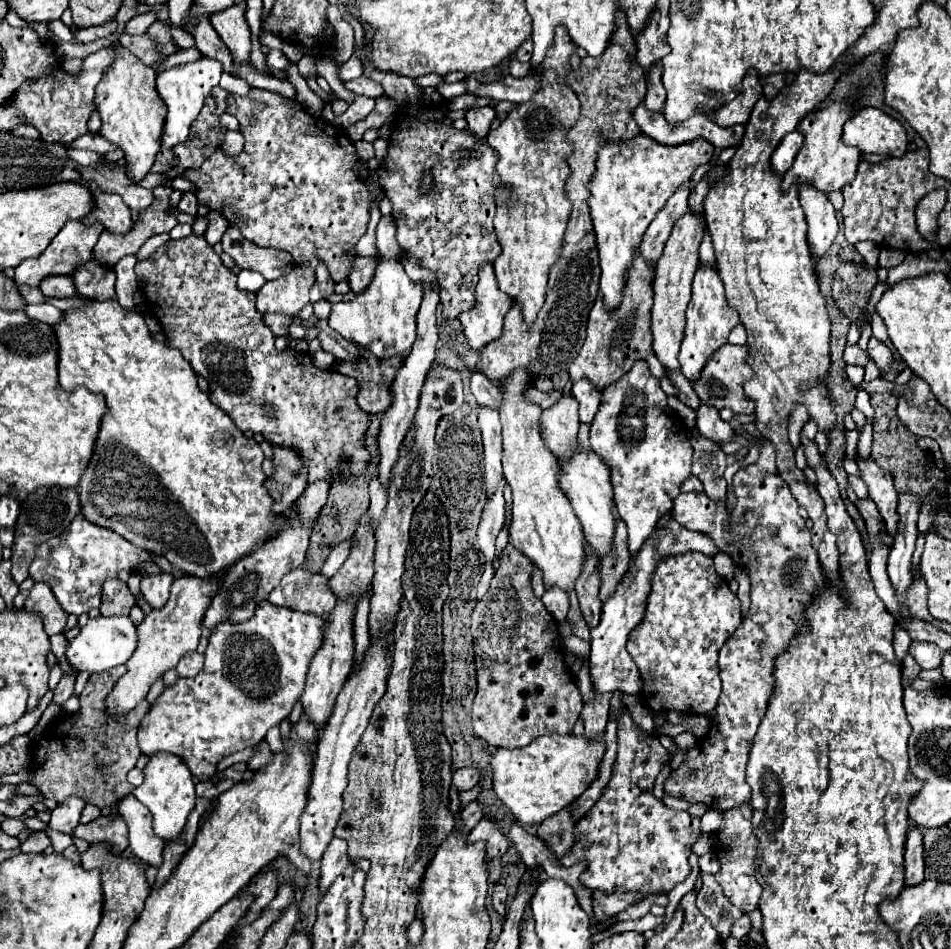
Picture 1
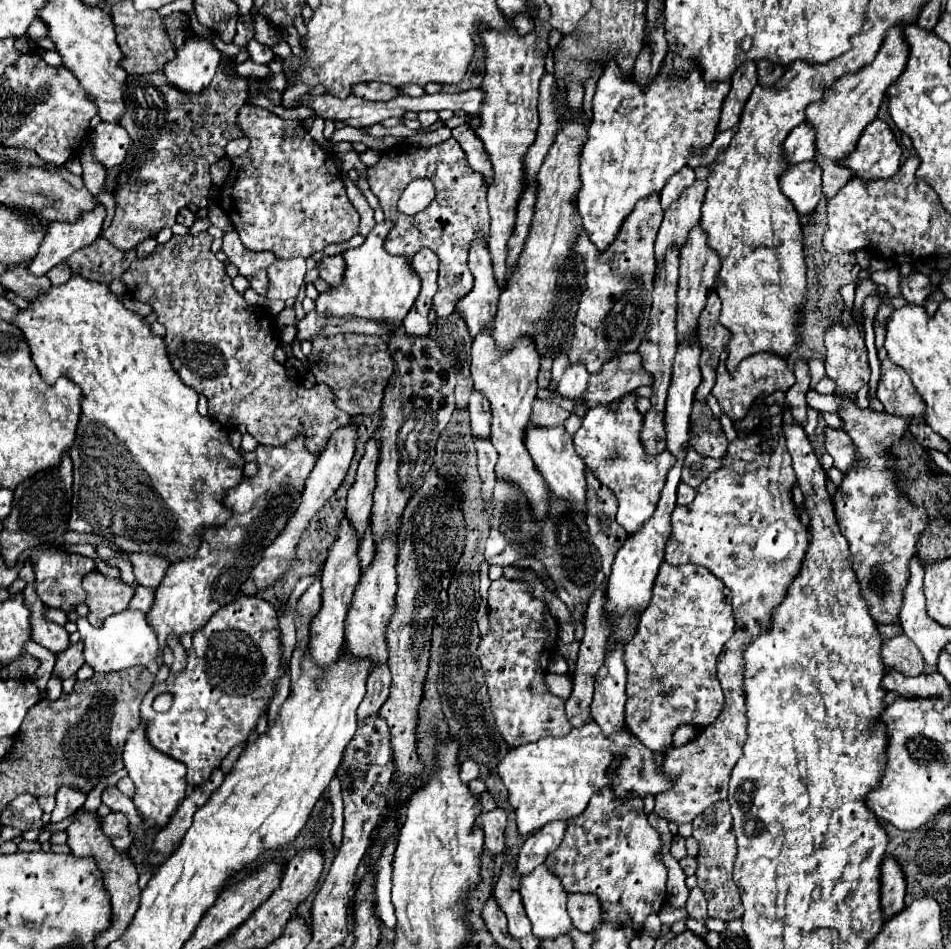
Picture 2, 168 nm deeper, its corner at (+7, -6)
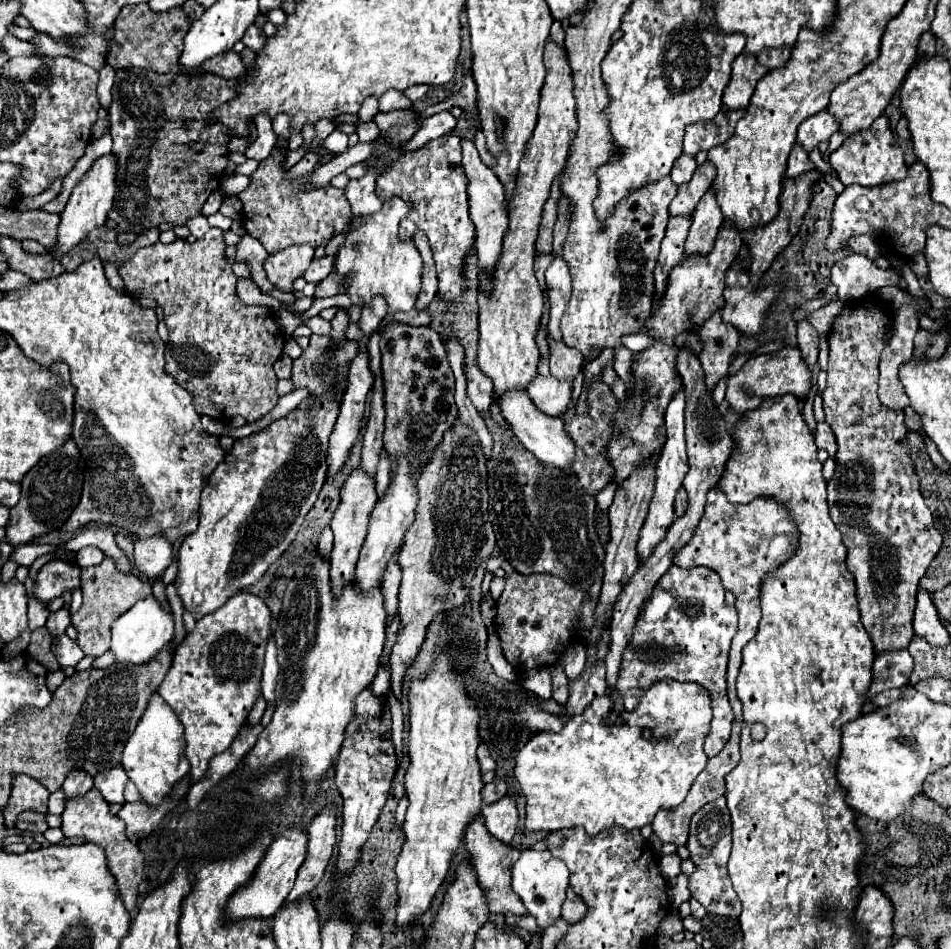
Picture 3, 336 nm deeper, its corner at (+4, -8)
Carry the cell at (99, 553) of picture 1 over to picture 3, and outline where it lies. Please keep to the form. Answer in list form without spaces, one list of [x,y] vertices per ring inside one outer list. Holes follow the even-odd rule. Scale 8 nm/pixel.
[[[49,561],[45,563],[35,579],[35,597],[41,601],[51,601],[61,597],[63,591],[71,591],[79,587],[79,565],[65,563],[65,561]]]

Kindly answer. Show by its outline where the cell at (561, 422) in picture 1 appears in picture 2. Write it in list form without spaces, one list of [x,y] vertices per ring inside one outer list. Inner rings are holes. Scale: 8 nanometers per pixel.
[[[536,399],[530,421],[540,427],[556,427],[556,425],[564,425],[568,417],[570,417],[570,411],[562,409],[560,405],[552,405],[552,403],[544,403]]]

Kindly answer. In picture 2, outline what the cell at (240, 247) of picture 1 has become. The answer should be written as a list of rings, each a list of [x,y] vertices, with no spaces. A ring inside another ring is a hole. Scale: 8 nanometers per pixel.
[[[236,231],[224,233],[222,237],[222,251],[226,253],[228,261],[232,265],[238,267],[238,271],[248,277],[250,287],[258,293],[258,295],[266,295],[268,291],[268,277],[266,277],[266,269],[276,261],[274,253],[268,253],[268,257],[264,253],[252,253],[248,249],[242,247],[240,237]]]

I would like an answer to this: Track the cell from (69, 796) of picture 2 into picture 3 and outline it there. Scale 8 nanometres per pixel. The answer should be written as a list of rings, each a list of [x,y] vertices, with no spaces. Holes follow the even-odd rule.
[[[71,771],[63,783],[63,791],[67,797],[85,795],[91,787],[93,787],[93,777],[85,771]]]

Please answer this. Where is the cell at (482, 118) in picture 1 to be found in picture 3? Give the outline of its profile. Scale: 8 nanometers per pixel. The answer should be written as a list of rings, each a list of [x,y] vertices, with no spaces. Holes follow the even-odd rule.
[[[461,141],[463,145],[463,167],[469,179],[469,187],[467,187],[467,195],[469,195],[469,213],[471,219],[475,223],[475,249],[479,255],[479,269],[483,271],[483,285],[487,285],[487,271],[497,263],[499,255],[501,255],[501,243],[503,243],[503,235],[507,231],[507,211],[505,207],[505,191],[501,181],[497,179],[497,175],[481,161],[475,143],[471,141]]]

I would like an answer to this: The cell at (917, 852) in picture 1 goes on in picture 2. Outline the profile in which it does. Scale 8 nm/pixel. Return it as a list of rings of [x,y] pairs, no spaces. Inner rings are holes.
[[[888,855],[888,859],[882,861],[882,909],[884,909],[884,919],[892,917],[892,913],[898,913],[900,909],[904,909],[904,897],[906,897],[904,869],[894,855]]]

